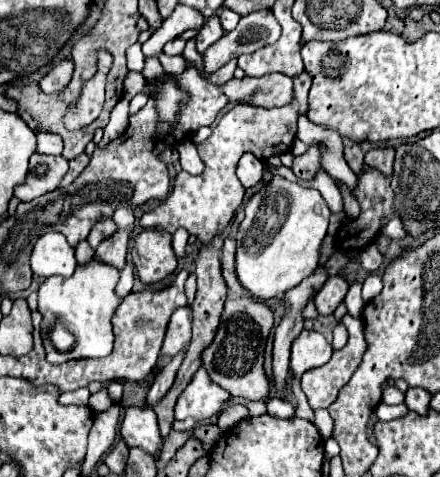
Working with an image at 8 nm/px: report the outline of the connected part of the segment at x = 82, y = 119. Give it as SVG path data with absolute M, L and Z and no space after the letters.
M100 50L98 70L94 78L86 82L86 88L78 96L78 104L76 106L72 104L72 108L68 108L68 112L64 114L64 124L68 130L88 126L98 118L104 104L104 84L106 84L106 74L110 66L112 66L112 56L106 50Z

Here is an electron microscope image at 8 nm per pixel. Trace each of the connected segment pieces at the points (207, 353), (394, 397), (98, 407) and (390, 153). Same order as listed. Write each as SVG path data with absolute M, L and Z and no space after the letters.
M236 298L224 304L220 328L208 348L204 348L202 366L208 376L222 386L232 396L242 396L246 400L266 400L270 394L270 382L264 372L264 348L268 334L274 324L274 314L270 306L254 302L252 298Z
M388 386L388 388L384 388L382 400L388 404L400 404L400 402L404 402L404 394L396 386Z
M102 386L102 390L100 392L96 392L96 394L92 394L90 396L90 400L88 400L88 408L94 412L94 414L100 414L100 412L104 412L104 408L108 408L108 406L112 406L114 402L110 400L110 396L108 396L108 390Z
M376 148L366 152L364 164L370 168L378 168L382 174L392 174L392 162L394 162L394 148Z

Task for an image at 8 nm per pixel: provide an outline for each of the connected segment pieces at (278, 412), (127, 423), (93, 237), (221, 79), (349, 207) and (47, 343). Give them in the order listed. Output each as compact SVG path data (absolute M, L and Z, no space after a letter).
M272 398L266 406L268 406L268 414L272 414L272 416L278 416L278 418L292 418L294 416L294 406L288 400Z
M150 406L128 408L120 426L120 434L128 446L142 448L148 454L156 454L162 444L156 414Z
M100 218L100 220L92 226L92 232L88 234L88 244L90 244L92 248L98 248L98 244L100 244L104 238L108 238L110 234L114 234L114 230L116 230L116 224L114 224L112 218Z
M232 59L226 66L222 66L222 68L217 70L216 74L212 74L208 80L210 80L212 84L216 84L216 86L222 86L222 84L226 84L228 80L234 78L234 70L236 70L237 67L237 59Z
M342 183L339 186L339 190L343 198L344 211L349 217L356 218L360 213L358 201L354 198L352 192L350 192L350 189L345 184Z
M42 340L42 342L44 342L44 348L46 348L46 360L48 360L48 362L58 364L58 362L70 360L66 352L58 352L58 350L52 346L52 340Z

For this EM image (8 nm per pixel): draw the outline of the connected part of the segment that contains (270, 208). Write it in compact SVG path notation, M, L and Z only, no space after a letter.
M274 176L270 184L256 192L244 210L246 218L236 234L236 276L254 298L280 298L316 270L330 210L318 190L302 188L282 176Z

